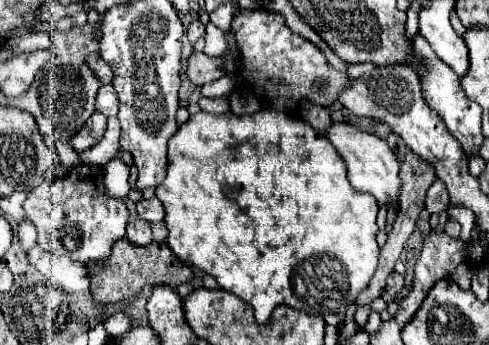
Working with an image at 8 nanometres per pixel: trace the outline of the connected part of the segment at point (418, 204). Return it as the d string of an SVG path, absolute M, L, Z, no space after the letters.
M390 133L388 139L386 139L386 143L390 145L390 149L394 149L394 153L396 153L396 157L398 157L398 161L400 161L400 177L402 177L400 211L398 211L398 217L396 217L396 221L394 221L392 233L388 233L386 245L380 249L380 261L378 261L378 269L376 269L372 281L368 283L368 287L366 287L366 289L356 297L356 301L354 301L356 307L368 305L368 303L372 303L376 297L382 295L382 291L384 291L384 287L386 287L386 279L388 279L390 273L394 273L394 265L396 265L396 261L398 261L398 257L400 257L400 251L402 251L406 239L412 235L420 211L424 209L426 191L428 191L428 187L430 187L430 185L434 183L434 179L436 179L436 177L434 177L434 175L436 175L436 173L434 173L434 167L432 167L428 161L422 161L422 157L418 157L416 153L410 153L410 149L408 149L408 145L402 141L402 137L398 137L396 133Z

